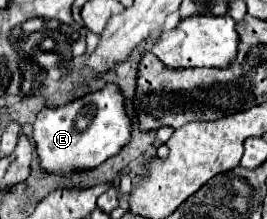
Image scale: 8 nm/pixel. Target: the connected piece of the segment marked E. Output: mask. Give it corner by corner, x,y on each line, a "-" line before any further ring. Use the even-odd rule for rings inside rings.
106,84
102,92
86,94
62,108
44,108
34,120
34,148
38,166
44,174
68,176
72,170
92,170
106,158
120,152
130,142
130,118
122,108
122,96
116,84

